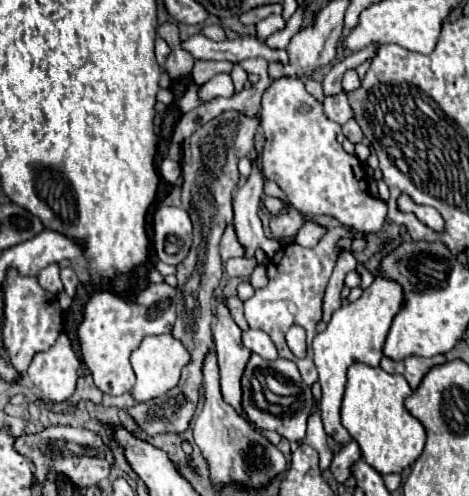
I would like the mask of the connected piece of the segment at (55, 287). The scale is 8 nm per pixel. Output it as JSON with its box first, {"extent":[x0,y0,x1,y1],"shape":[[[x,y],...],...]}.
{"extent":[38,263,62,295],"shape":[[[56,263],[44,267],[44,269],[40,271],[40,275],[38,275],[38,283],[40,283],[40,287],[42,287],[44,291],[48,291],[48,293],[54,293],[54,295],[60,293],[60,291],[62,291],[60,267],[58,267]]]}

